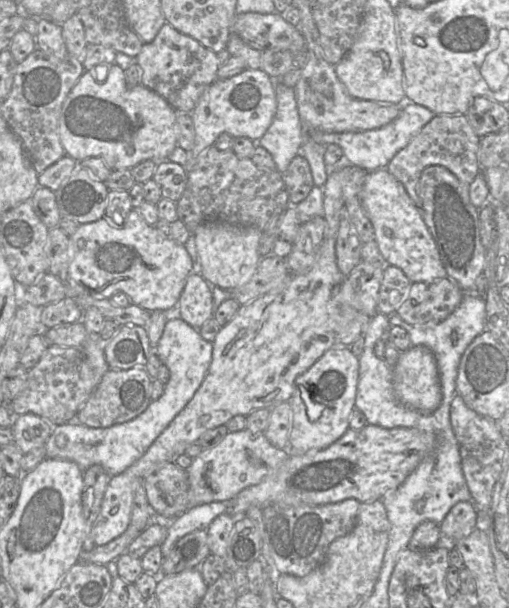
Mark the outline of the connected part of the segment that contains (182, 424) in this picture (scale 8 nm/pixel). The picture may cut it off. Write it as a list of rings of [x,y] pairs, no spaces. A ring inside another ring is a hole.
[[[330,169],[323,185],[323,217],[325,219],[324,237],[313,267],[305,274],[293,275],[281,290],[272,290],[244,305],[240,305],[232,320],[220,328],[213,342],[212,360],[200,387],[186,407],[174,418],[169,426],[156,438],[144,455],[122,473],[111,476],[101,504],[100,513],[93,524],[92,539],[96,546],[105,545],[122,535],[130,525],[133,504],[133,483],[144,480],[167,462],[184,454],[187,447],[194,444],[206,431],[214,429],[236,415],[248,416],[257,409],[271,409],[281,402],[291,399],[295,379],[307,371],[328,349],[348,348],[364,336],[372,319],[354,309],[342,297],[342,284],[345,276],[339,271],[336,262],[336,239],[340,219],[345,213],[342,185],[339,180],[340,169]]]

